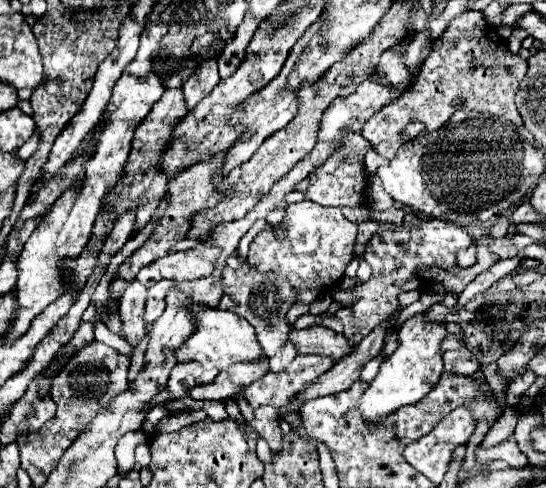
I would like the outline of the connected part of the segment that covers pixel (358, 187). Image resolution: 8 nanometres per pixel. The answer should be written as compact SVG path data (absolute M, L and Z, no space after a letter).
M360 132L346 136L336 146L334 154L320 168L316 168L306 180L302 180L296 186L296 190L304 192L310 200L318 200L320 204L346 204L348 208L366 206L368 204L368 198L366 198L368 182L366 182L366 172L364 172L364 156L370 150L374 150L374 146Z

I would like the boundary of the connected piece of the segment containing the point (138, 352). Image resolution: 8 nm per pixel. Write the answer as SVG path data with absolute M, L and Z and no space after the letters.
M146 323L146 336L144 336L144 340L142 340L142 342L136 348L134 348L130 368L128 370L129 383L132 382L132 380L137 376L138 372L140 372L144 365L144 352L150 339L149 331L151 326L152 323Z

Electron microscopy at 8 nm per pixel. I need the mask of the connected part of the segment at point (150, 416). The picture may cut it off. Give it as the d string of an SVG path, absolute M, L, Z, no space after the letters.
M160 402L160 404L152 406L152 410L150 410L147 414L147 421L142 427L142 431L147 434L154 433L155 429L152 428L156 426L158 420L160 420L162 416L166 416L166 406L164 406L164 402Z

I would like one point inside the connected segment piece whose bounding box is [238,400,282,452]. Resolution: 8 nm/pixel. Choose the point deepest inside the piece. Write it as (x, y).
(263, 419)

